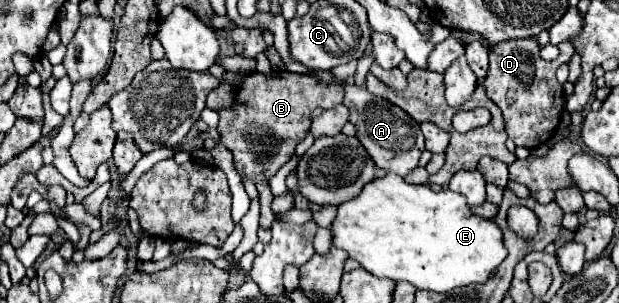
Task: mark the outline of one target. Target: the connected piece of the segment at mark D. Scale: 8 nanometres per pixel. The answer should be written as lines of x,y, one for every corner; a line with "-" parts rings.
519,38
519,40
507,40
499,42
495,46
489,46
489,74
483,82
487,96
501,108
503,118
505,118
505,132
517,146
527,146
535,148
545,144
557,130
559,118
565,112
565,94
563,86
555,78
555,70
562,64
568,64
569,60
575,54
575,49
571,42
561,42
558,44
560,53
555,60
546,61
539,56
539,42
537,38

